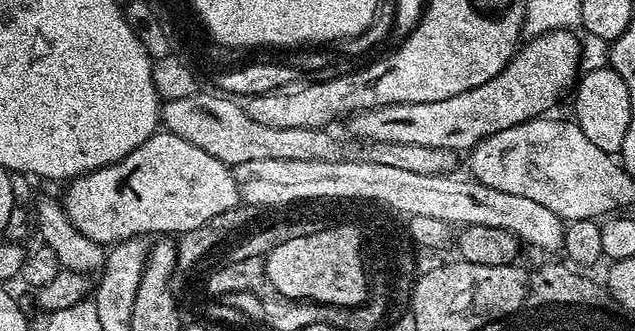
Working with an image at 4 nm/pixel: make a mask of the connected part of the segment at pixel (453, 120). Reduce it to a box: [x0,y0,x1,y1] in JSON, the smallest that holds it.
[348,29,583,151]

